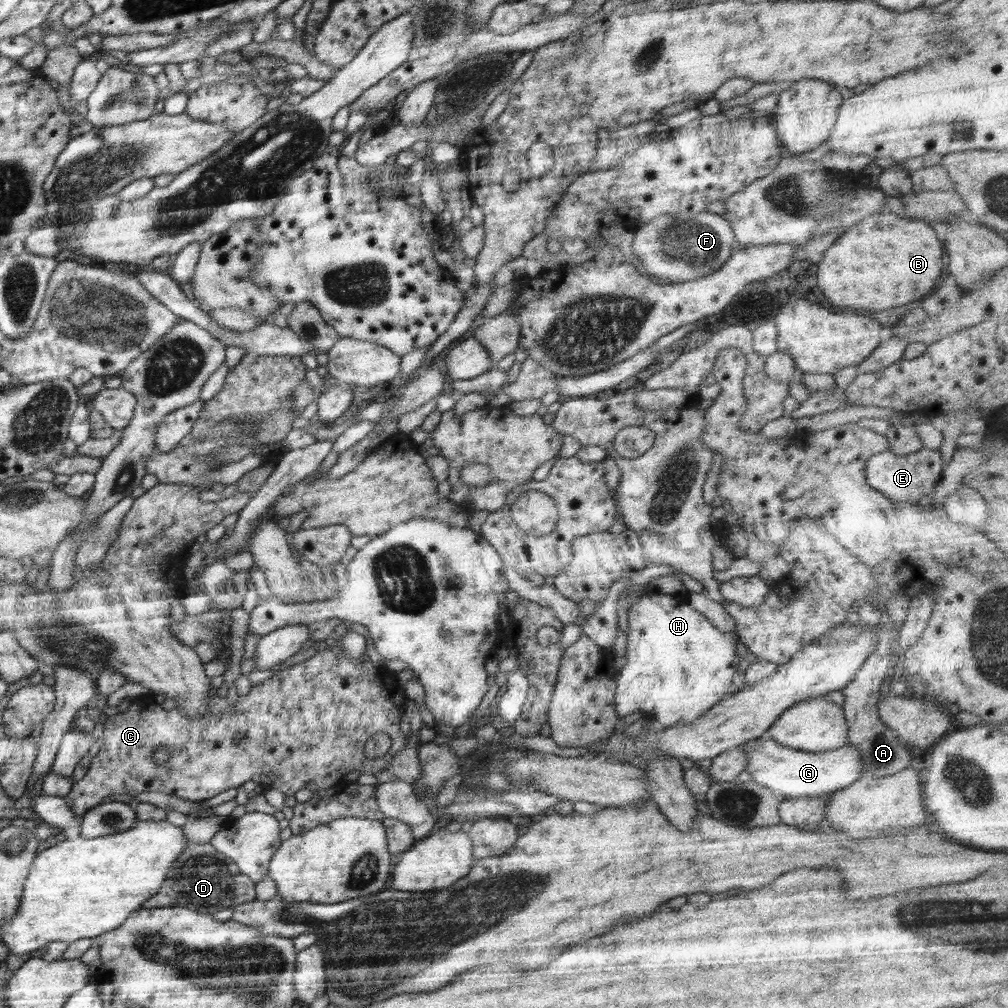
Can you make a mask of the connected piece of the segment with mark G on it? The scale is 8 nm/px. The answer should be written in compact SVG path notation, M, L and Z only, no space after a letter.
M762 736L752 739L744 747L747 754L745 771L752 780L772 790L782 799L828 795L864 777L861 754L849 744L834 750L807 753L779 745L775 740Z

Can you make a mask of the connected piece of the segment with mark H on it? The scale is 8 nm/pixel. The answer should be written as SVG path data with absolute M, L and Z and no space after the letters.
M651 592L642 595L641 599L632 605L632 608L628 610L628 631L627 634L627 653L626 663L622 669L619 669L619 673L615 678L617 687L615 690L615 707L617 715L622 718L628 714L640 710L645 712L658 722L662 723L662 730L676 726L681 722L683 724L690 724L697 718L699 719L707 710L710 710L714 705L718 704L724 697L730 693L731 682L733 677L738 673L737 654L736 654L736 642L738 636L734 631L722 632L712 625L700 612L697 612L688 603L677 604L672 595L664 593L652 594Z

